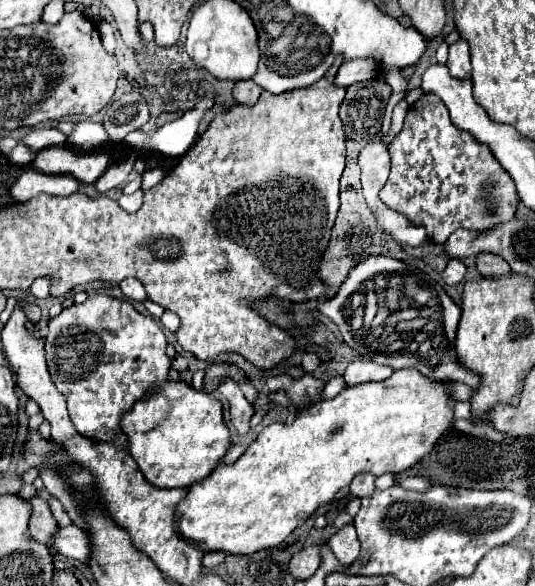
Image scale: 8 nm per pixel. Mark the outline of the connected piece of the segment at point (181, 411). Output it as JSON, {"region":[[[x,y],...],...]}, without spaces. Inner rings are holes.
{"region":[[[166,381],[136,401],[132,411],[122,417],[122,431],[130,441],[134,461],[154,487],[188,489],[196,481],[206,479],[230,449],[230,431],[222,419],[222,403],[182,381]]]}

